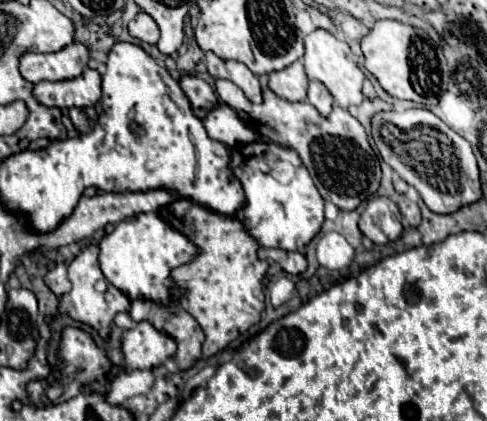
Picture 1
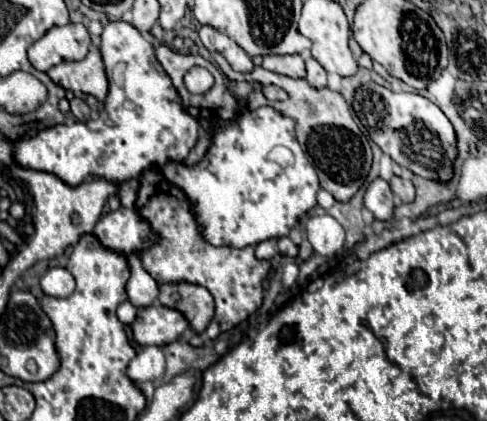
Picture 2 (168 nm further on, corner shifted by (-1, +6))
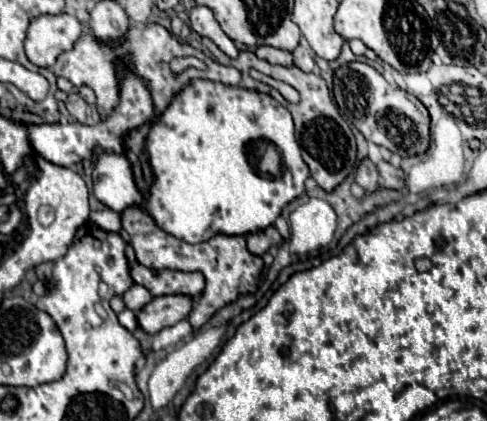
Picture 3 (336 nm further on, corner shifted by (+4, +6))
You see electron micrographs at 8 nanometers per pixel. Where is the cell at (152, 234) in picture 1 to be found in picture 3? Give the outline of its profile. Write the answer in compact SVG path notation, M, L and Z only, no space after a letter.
M106 208L100 212L92 212L90 222L100 226L106 232L120 232L120 212L116 212L116 210Z

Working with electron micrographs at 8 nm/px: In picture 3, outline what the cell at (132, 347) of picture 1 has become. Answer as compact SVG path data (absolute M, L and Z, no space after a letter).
M160 296L154 298L150 304L146 304L138 314L138 324L146 334L156 334L162 328L174 326L180 320L188 318L192 310L192 298L190 296Z

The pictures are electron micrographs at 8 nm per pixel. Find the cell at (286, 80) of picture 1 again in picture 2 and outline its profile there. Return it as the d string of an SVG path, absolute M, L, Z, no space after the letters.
M265 56L263 68L273 70L277 74L285 74L291 78L303 78L305 76L305 62L301 56Z

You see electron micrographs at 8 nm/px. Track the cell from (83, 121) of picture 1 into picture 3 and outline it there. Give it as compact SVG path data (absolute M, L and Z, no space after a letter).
M70 92L70 94L68 94L66 110L68 110L78 122L86 122L86 108L88 108L88 104L86 104L76 92Z

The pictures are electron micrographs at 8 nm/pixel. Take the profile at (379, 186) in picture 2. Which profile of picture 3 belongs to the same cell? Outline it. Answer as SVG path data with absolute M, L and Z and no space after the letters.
M362 160L358 170L356 170L356 182L368 192L376 192L378 190L378 170L370 160Z

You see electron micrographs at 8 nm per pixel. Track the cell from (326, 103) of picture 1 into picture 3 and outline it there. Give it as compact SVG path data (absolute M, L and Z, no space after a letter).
M304 38L300 42L300 46L292 52L292 56L294 56L294 66L298 66L302 72L314 72L314 66L316 66L314 52Z

